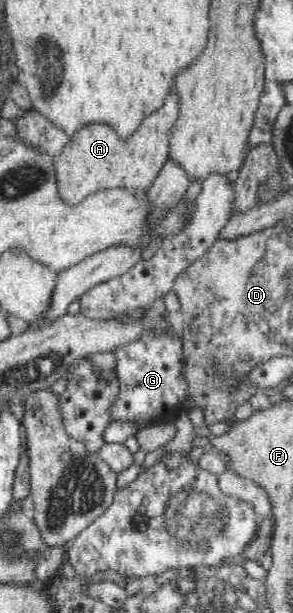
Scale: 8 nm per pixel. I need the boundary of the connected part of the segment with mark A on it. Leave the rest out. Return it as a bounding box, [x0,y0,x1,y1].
[55,86,178,203]

